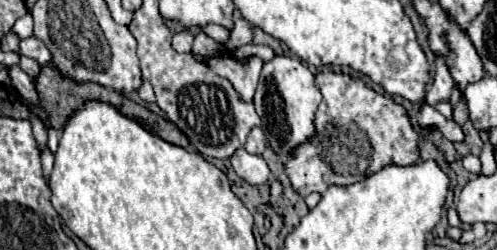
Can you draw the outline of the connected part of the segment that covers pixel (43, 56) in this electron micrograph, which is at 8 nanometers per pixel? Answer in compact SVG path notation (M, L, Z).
M35 36L21 40L21 50L23 56L29 56L33 60L37 60L41 66L51 64L51 52L49 48L43 44L43 40L35 40Z

